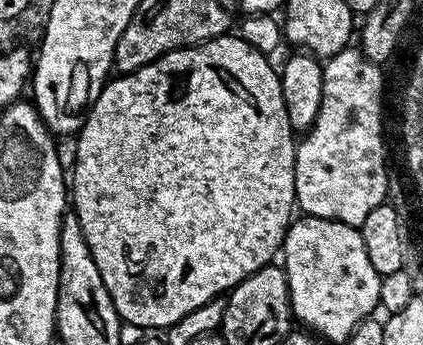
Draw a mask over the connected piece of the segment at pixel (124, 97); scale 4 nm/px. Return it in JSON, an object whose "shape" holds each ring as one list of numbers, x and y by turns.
{"shape":[[228,32,220,38,203,42,199,46,185,46,161,56,153,64,132,74,115,76,94,95,83,127,79,129,75,148,75,165,69,174,69,194,73,199,73,213,81,220,89,252,97,260,101,280,117,308,120,319,144,328,166,328,177,324,181,316,201,308,209,300,226,295,241,280,245,280,271,258,280,253,287,227,293,221,295,201,295,147,296,135,289,124,289,112,283,95,283,80,278,69,271,67,272,59,257,52,253,44]]}

